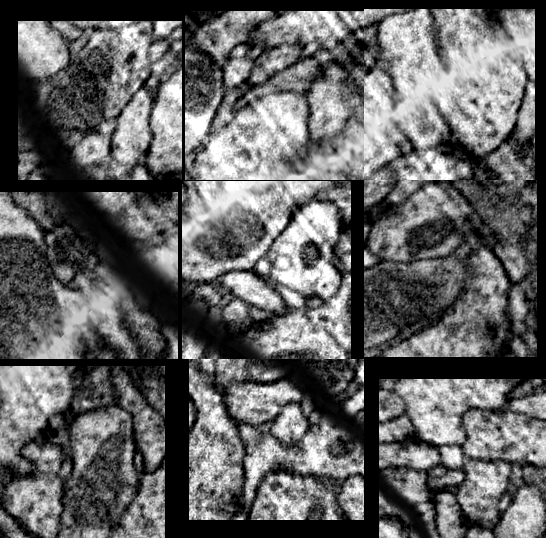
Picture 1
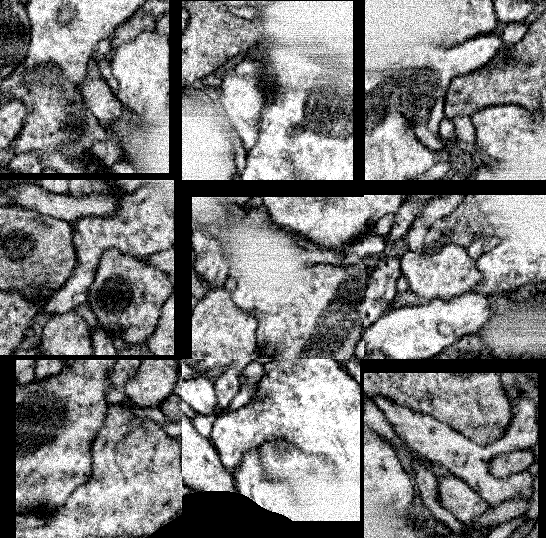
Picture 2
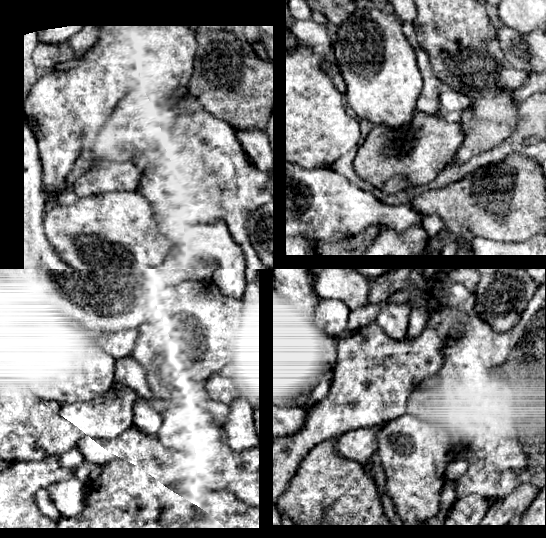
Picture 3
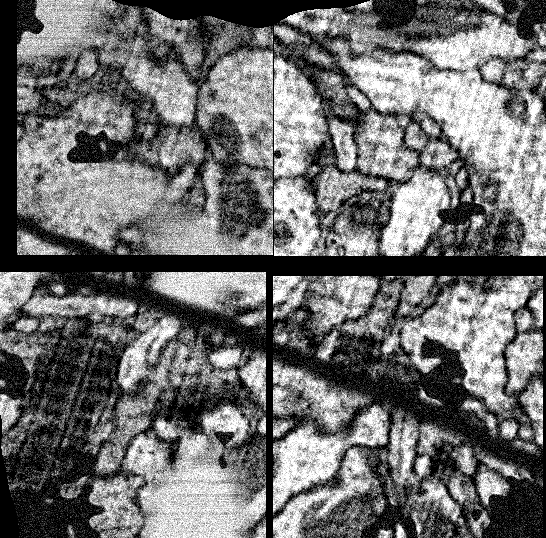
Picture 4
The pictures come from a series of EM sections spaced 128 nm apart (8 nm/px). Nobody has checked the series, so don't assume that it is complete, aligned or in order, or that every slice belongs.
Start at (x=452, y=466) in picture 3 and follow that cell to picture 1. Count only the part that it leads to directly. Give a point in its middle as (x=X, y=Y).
(x=35, y=500)

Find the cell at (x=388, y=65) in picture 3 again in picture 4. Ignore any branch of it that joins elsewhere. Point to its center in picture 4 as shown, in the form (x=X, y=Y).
(x=418, y=208)

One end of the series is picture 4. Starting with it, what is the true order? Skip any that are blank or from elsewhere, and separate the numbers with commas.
4, 2, 1, 3

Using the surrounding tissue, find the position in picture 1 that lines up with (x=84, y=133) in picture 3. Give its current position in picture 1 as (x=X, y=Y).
(x=468, y=119)

